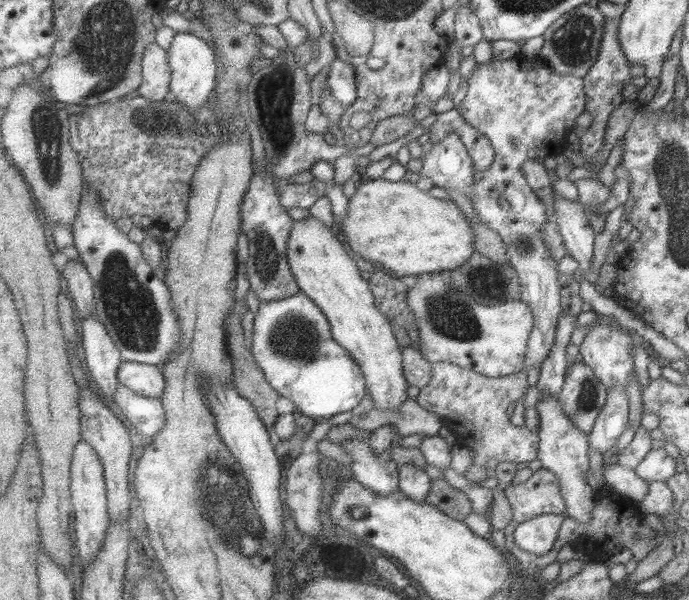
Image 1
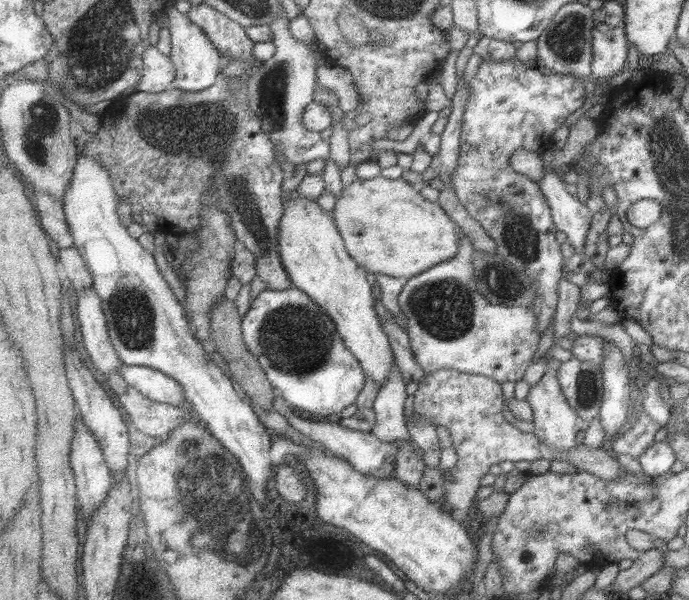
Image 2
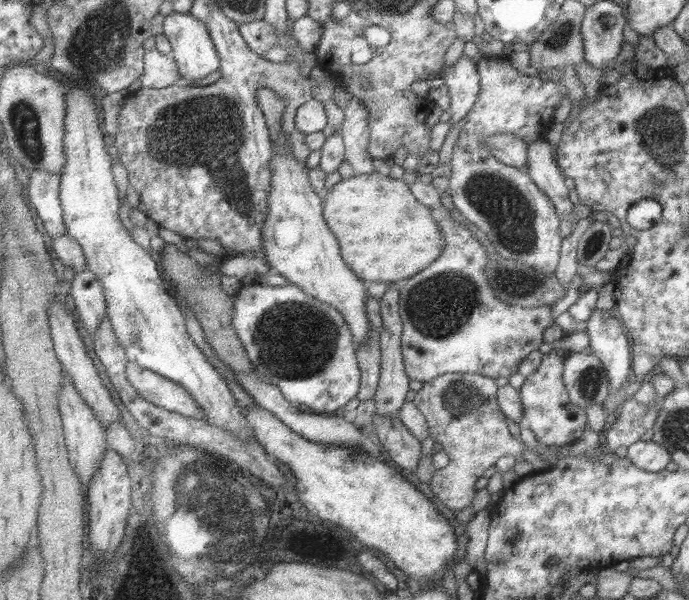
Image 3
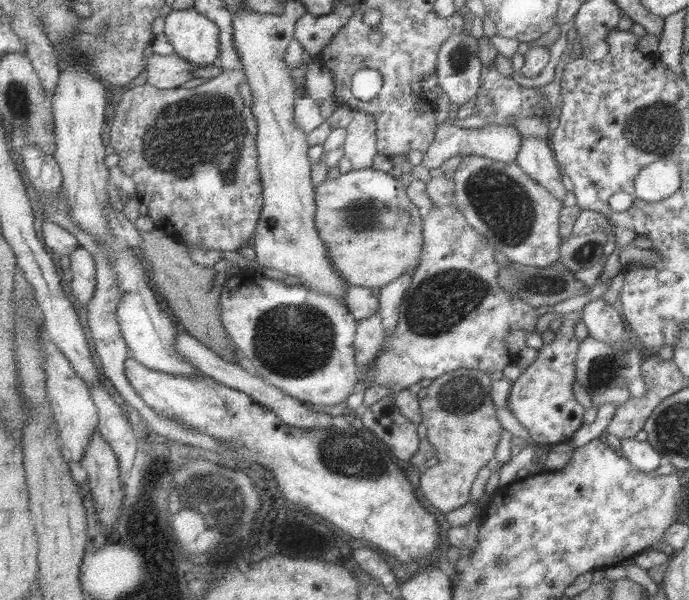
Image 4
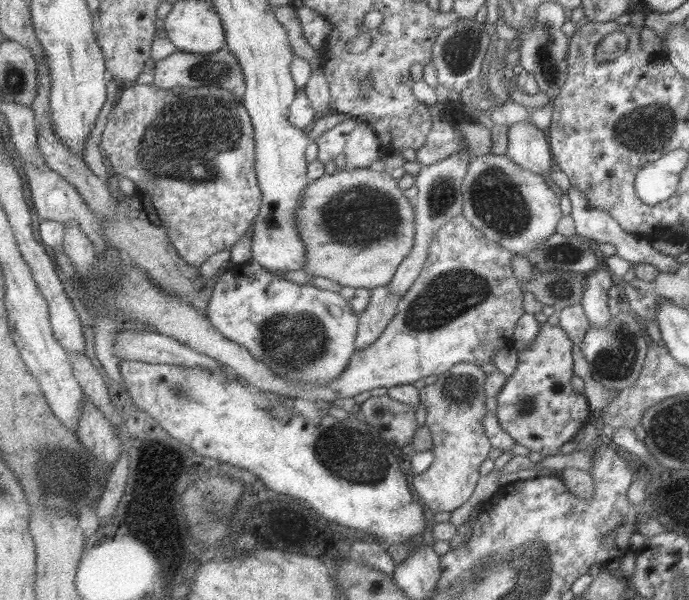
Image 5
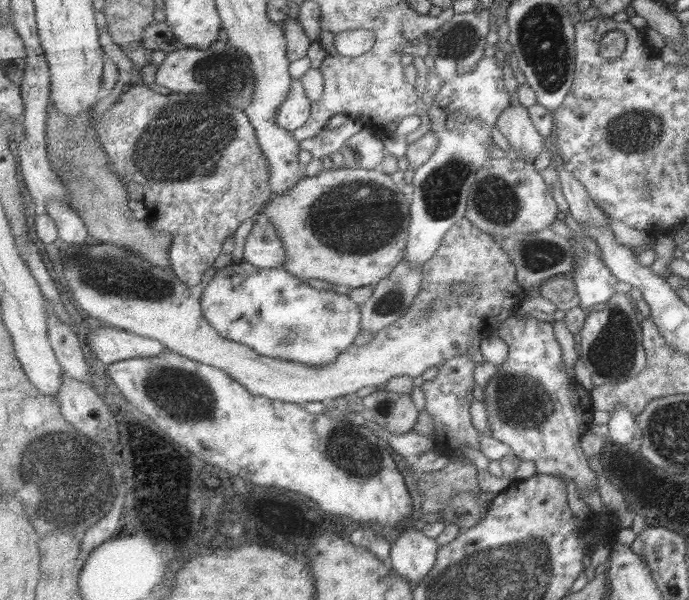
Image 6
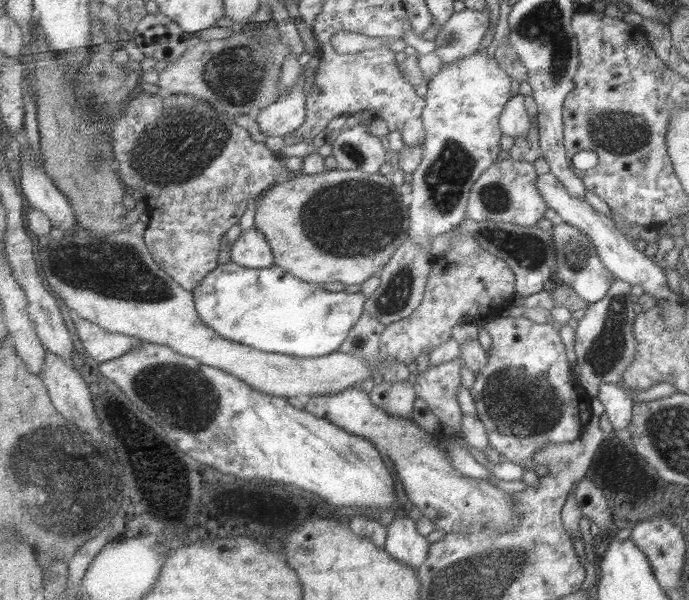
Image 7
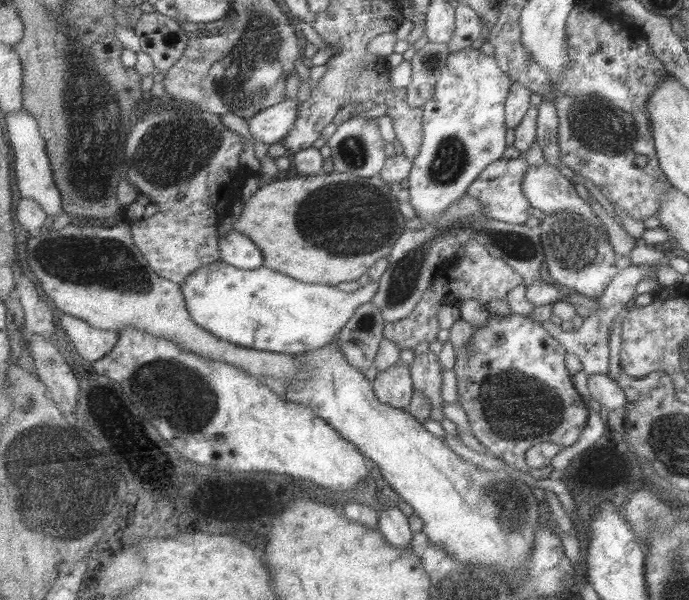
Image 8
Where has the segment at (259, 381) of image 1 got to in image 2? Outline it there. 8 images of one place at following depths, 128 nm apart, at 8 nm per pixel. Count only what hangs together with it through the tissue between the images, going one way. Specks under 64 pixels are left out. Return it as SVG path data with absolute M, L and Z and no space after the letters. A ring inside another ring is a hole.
M227 298L217 302L217 306L211 310L211 326L213 327L212 340L217 343L217 350L227 363L239 389L253 403L260 405L265 410L273 411L273 402L275 402L275 396L278 391L269 380L265 369L259 364L257 357L249 350L245 342L242 317L239 314L239 310L237 310L235 302Z

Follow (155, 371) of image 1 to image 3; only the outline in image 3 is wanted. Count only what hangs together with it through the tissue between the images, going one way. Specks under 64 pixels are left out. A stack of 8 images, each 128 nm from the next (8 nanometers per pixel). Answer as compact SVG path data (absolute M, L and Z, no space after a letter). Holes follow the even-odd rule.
M134 362L128 364L127 374L131 384L145 400L171 412L177 411L187 417L209 422L209 416L205 414L201 404L184 385Z

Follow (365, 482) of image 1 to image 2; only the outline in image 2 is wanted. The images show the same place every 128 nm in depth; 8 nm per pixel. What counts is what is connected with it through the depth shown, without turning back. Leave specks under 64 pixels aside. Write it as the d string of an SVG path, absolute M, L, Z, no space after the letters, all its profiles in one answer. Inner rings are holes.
M281 394L275 396L275 402L273 402L273 410L283 414L285 418L303 435L313 439L316 443L325 445L325 448L340 454L346 462L349 462L355 466L357 472L362 474L379 478L379 479L391 479L393 476L393 468L397 466L397 454L399 454L399 448L401 445L397 443L383 442L380 438L377 438L372 432L353 430L341 426L340 422L321 422L313 420L310 415L295 416L290 406L285 406L283 402L284 398Z

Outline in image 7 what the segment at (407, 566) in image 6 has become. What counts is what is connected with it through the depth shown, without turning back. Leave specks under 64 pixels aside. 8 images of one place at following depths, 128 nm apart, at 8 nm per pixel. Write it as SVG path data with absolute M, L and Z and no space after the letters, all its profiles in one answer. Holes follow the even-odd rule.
M408 516L387 524L388 540L385 550L407 566L419 568L429 559L432 544Z

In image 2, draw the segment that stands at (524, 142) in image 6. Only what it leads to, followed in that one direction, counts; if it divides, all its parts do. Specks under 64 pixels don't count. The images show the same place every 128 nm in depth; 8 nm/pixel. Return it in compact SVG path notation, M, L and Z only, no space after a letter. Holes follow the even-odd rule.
M547 169L538 184L551 209L555 228L565 234L566 241L579 253L592 219L591 211L565 190L565 183L553 169Z

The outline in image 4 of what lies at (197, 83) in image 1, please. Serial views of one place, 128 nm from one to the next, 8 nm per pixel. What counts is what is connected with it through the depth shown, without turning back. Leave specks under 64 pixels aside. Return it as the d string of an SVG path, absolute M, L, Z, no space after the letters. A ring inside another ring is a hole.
M195 8L174 10L165 17L165 34L175 47L175 52L197 67L209 67L221 57L220 27Z

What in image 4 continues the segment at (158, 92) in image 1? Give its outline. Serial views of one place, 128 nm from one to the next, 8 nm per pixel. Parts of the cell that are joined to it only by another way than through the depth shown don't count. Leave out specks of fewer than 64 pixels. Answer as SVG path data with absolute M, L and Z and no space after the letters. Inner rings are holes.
M154 53L147 63L147 82L162 89L177 88L195 78L204 78L207 82L219 77L224 70L221 66L214 65L197 67L178 56L177 53L168 56Z

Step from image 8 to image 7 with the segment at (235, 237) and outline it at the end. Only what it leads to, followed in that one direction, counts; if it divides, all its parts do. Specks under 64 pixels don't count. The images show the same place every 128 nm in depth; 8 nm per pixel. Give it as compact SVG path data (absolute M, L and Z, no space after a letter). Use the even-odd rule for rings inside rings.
M243 230L237 242L231 247L231 260L247 268L271 268L275 265L273 247L265 233L257 230Z

